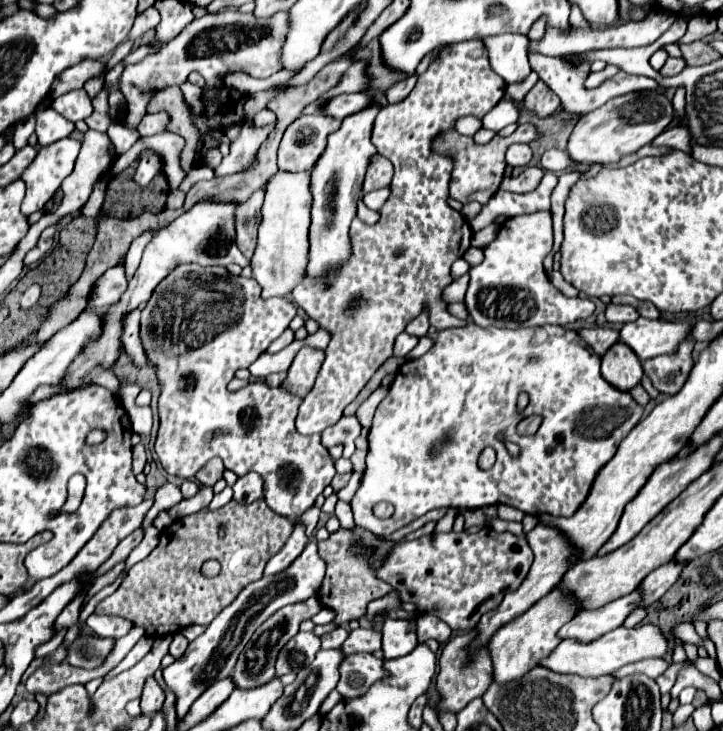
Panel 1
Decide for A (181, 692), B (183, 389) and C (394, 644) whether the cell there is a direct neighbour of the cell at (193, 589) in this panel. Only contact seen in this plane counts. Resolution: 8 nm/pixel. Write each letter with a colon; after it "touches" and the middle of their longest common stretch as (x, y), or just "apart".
A: touches (234, 600)
B: touches (287, 538)
C: apart

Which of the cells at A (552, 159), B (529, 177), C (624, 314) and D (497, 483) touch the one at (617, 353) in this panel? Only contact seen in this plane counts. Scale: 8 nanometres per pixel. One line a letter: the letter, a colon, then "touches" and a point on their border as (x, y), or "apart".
A: apart
B: apart
C: apart
D: touches (607, 380)

